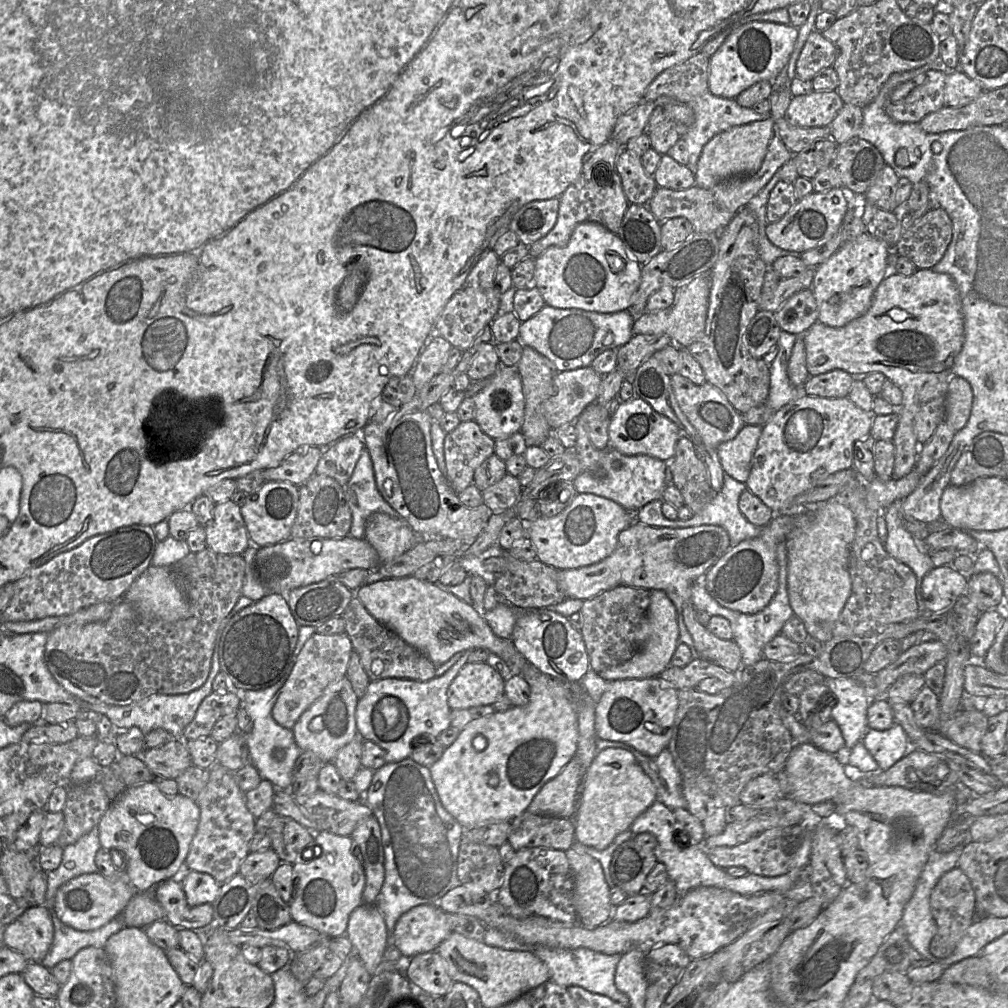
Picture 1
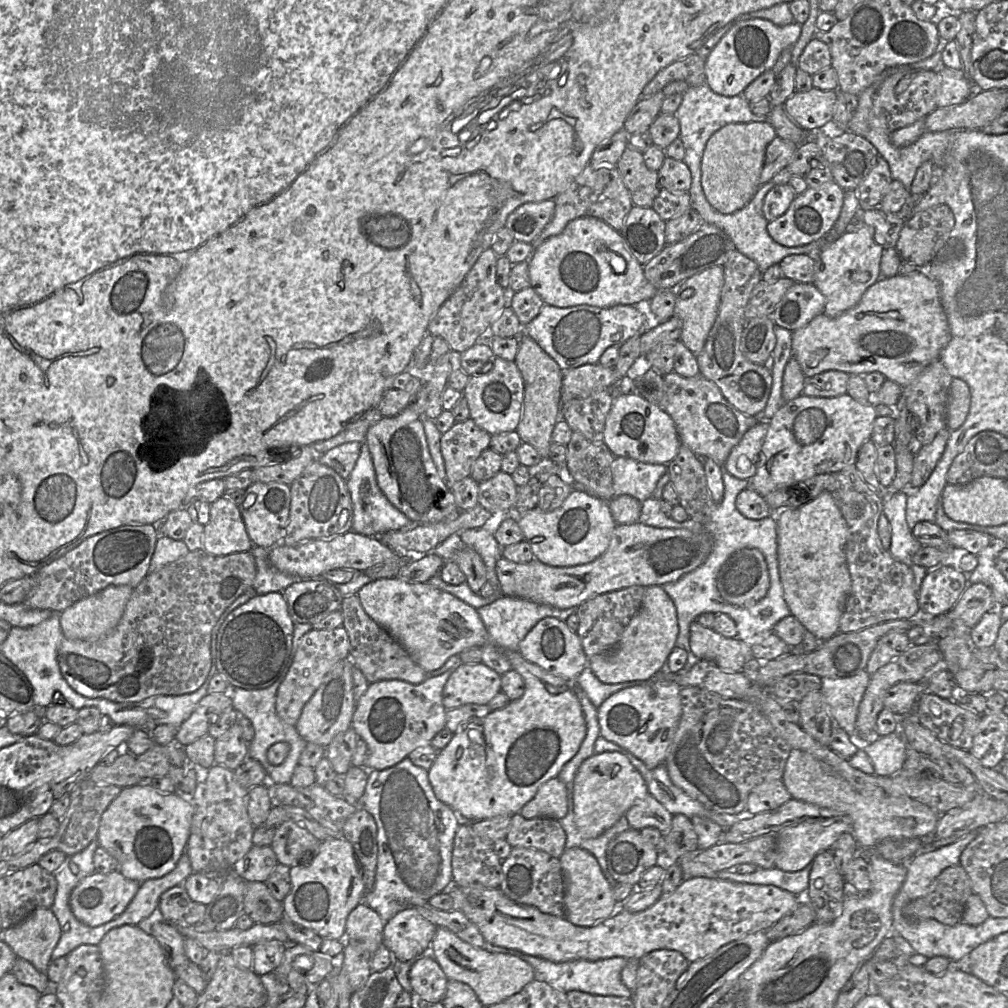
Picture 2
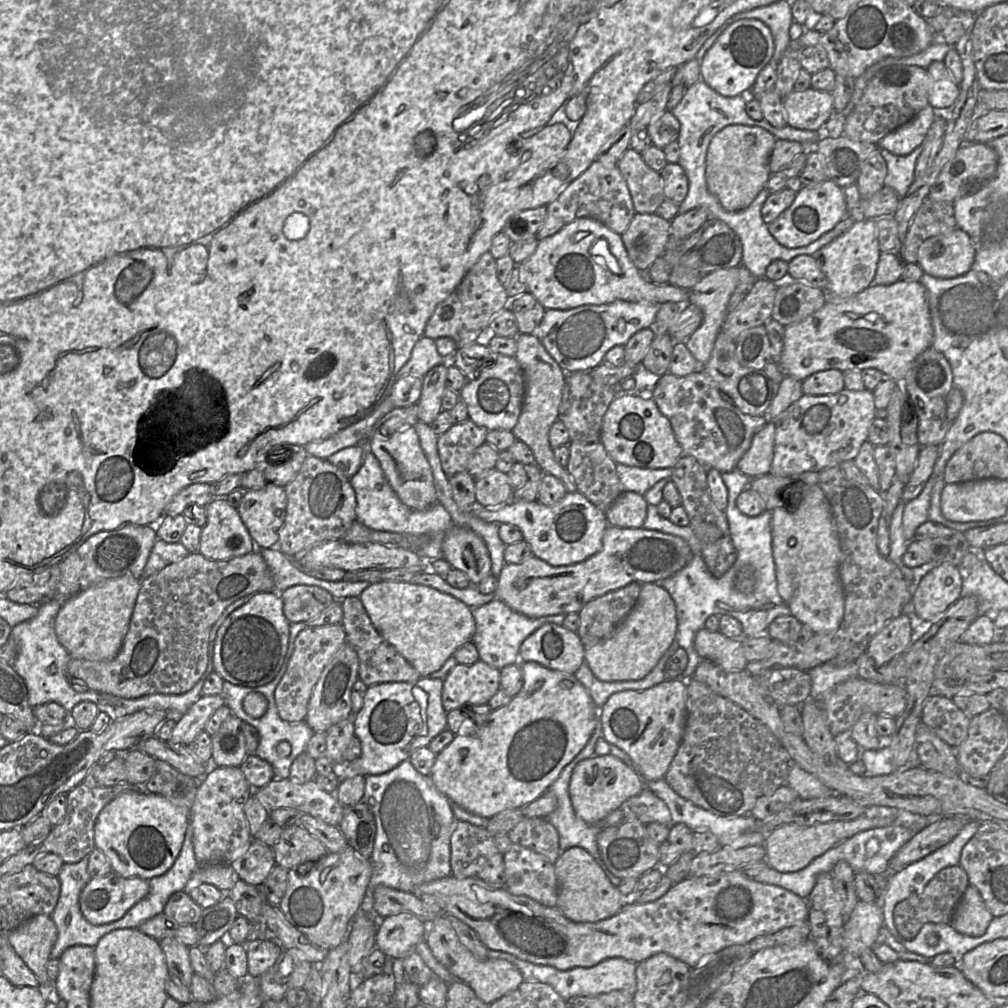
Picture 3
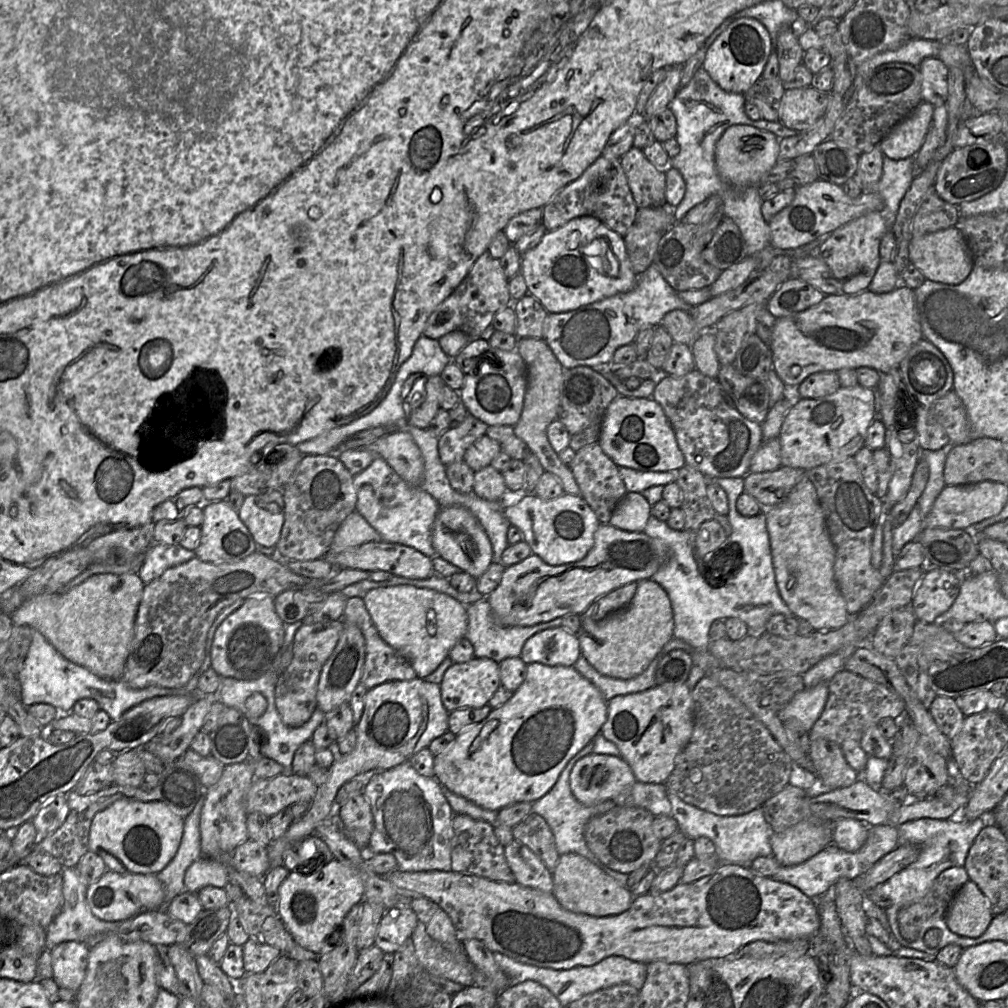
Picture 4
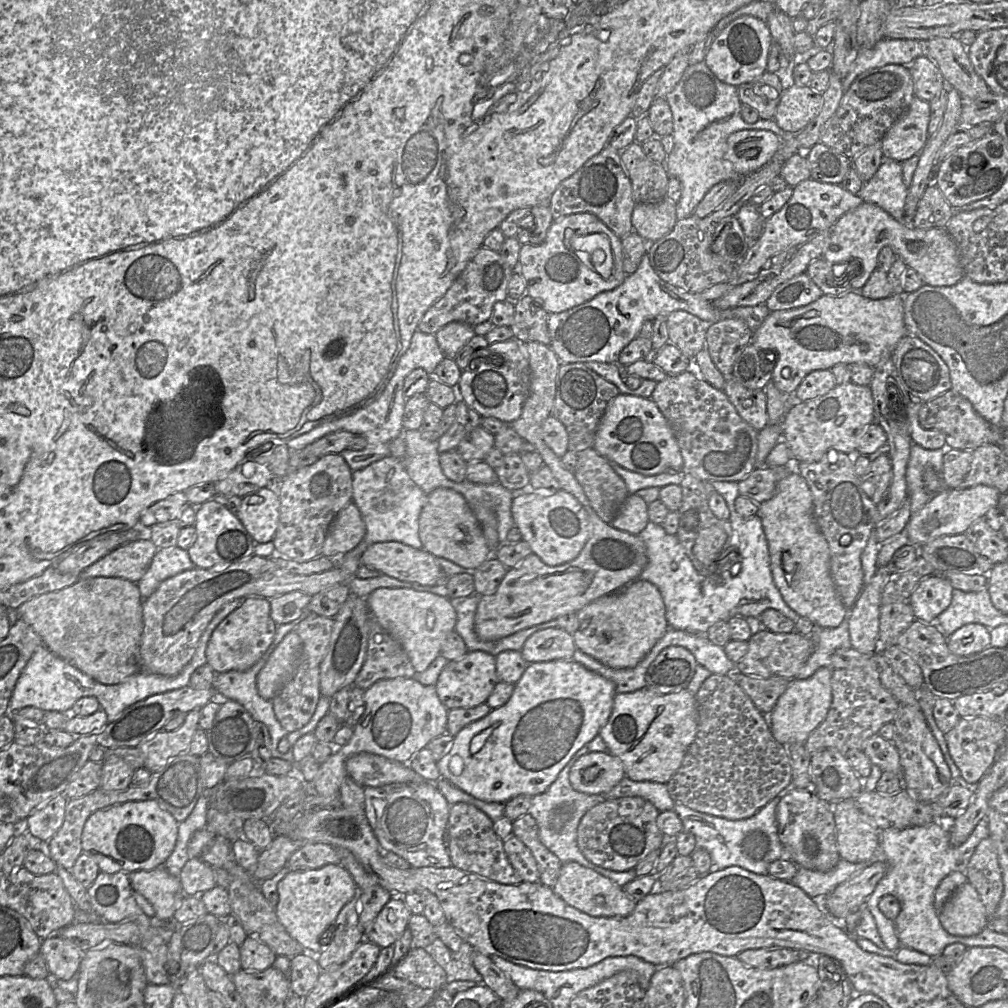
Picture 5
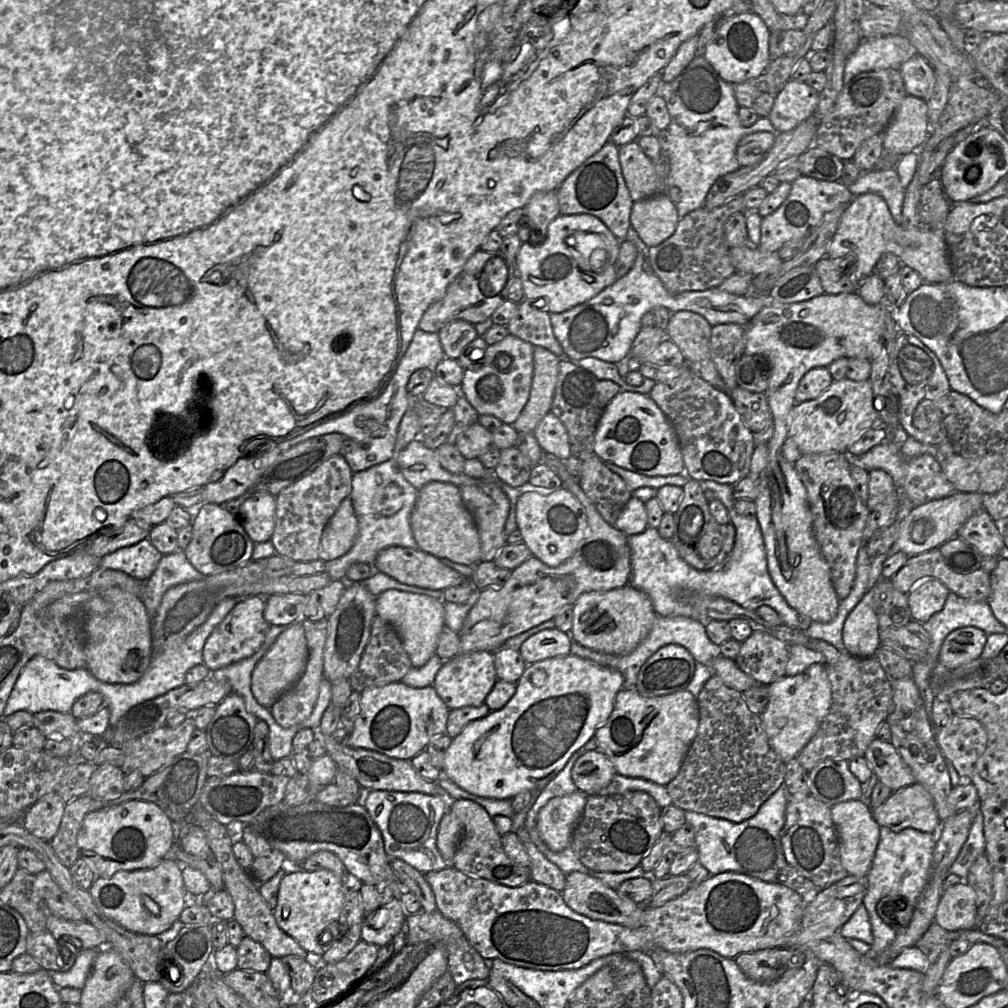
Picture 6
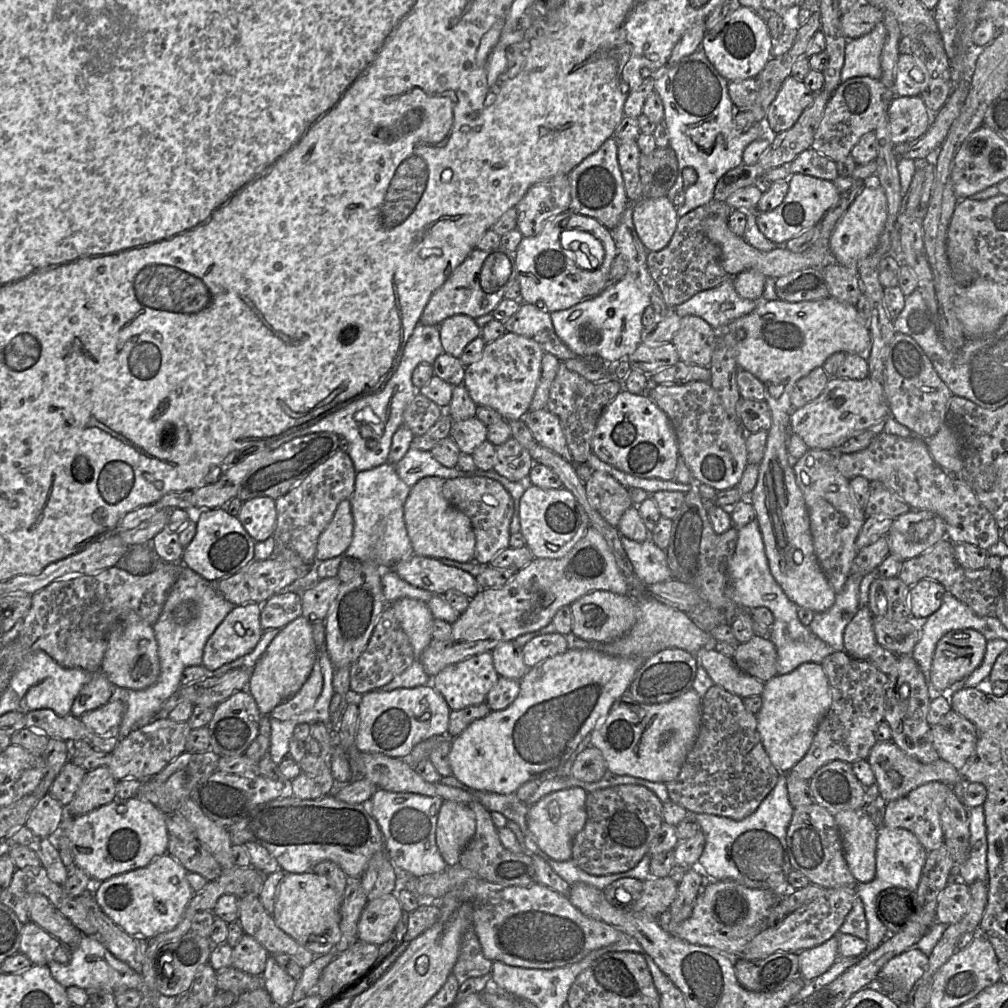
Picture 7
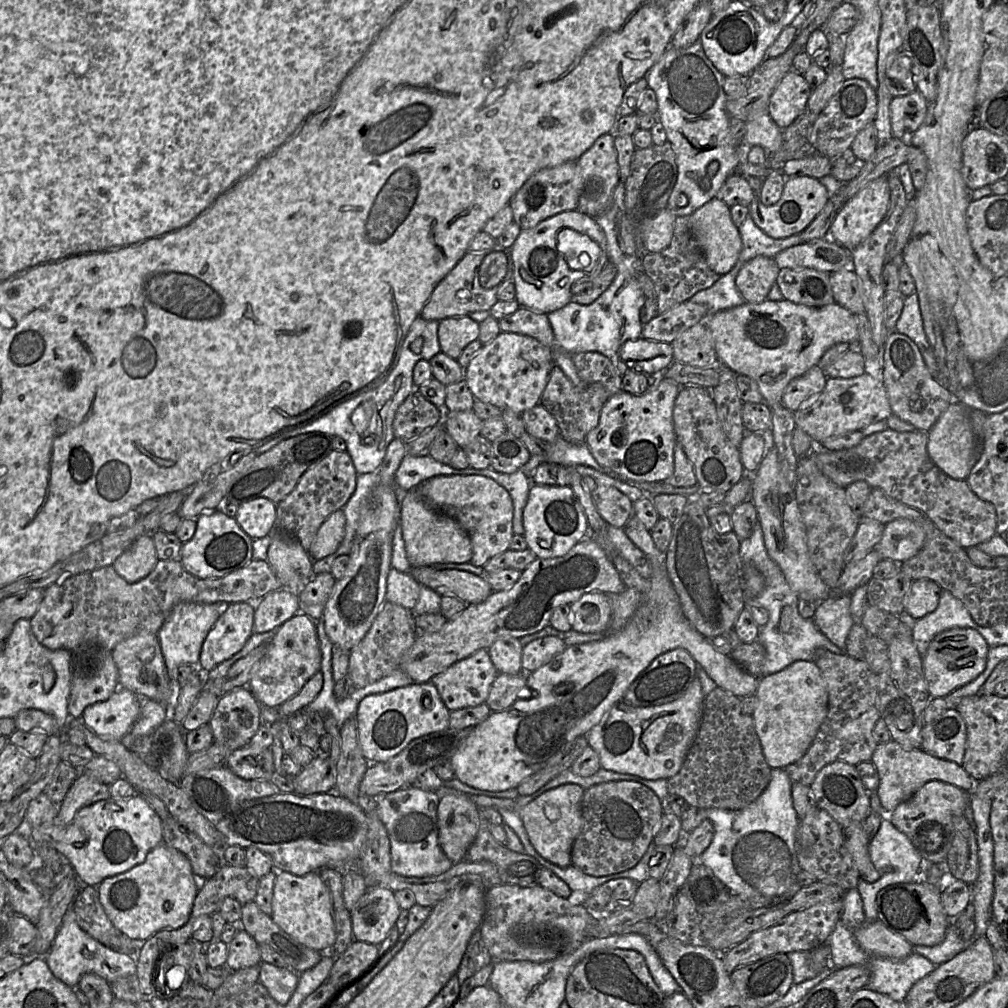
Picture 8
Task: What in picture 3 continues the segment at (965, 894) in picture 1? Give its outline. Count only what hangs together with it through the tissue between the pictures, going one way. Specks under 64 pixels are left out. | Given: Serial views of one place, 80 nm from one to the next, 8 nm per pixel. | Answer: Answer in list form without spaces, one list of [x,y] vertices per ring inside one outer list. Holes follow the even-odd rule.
[[[960,865],[941,870],[928,882],[921,894],[912,895],[896,905],[894,923],[898,931],[905,939],[913,939],[926,922],[950,924],[954,911],[969,885],[968,875]]]

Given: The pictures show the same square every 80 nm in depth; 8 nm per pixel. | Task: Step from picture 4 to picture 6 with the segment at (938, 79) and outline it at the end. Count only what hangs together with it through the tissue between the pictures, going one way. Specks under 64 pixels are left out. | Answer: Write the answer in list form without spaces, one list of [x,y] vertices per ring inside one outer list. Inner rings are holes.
[[[916,53],[898,69],[907,95],[921,99],[931,96],[935,85],[935,70],[922,55]]]

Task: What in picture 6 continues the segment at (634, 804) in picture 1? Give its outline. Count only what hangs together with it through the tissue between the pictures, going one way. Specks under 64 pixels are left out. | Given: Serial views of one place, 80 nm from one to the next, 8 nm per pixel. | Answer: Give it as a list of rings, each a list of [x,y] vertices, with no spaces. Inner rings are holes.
[[[591,750],[580,756],[571,771],[577,789],[586,795],[597,795],[616,775],[609,757],[599,750]]]

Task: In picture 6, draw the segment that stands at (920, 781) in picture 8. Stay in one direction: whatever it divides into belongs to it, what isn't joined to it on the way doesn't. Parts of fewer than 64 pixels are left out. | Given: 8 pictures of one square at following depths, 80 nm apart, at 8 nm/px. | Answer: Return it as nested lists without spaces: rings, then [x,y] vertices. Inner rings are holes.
[[[876,737],[867,747],[864,757],[878,781],[889,787],[892,792],[916,783],[912,771],[891,742]]]

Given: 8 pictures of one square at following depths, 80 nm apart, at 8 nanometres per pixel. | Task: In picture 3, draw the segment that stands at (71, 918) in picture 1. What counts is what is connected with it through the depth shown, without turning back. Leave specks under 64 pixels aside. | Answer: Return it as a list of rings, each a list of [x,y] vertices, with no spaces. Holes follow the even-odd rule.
[[[115,872],[93,877],[79,896],[79,905],[85,919],[93,925],[102,925],[122,918],[149,892],[149,880],[123,878]]]

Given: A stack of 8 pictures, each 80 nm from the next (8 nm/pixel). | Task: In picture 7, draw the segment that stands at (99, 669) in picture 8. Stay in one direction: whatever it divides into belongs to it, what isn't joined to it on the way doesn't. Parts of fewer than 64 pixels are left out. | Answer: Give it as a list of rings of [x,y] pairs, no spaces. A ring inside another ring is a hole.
[[[101,670],[92,672],[89,677],[89,681],[81,688],[73,701],[71,714],[77,718],[80,718],[84,713],[105,705],[111,699],[114,688],[115,686],[108,680],[106,675]]]

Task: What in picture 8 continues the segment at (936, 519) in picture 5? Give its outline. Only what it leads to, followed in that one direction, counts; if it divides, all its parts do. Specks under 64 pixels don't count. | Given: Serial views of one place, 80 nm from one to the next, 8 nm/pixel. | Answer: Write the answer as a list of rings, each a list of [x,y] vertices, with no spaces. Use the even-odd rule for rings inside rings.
[[[900,518],[885,525],[875,549],[882,559],[901,564],[922,549],[925,538],[922,527],[911,520]]]

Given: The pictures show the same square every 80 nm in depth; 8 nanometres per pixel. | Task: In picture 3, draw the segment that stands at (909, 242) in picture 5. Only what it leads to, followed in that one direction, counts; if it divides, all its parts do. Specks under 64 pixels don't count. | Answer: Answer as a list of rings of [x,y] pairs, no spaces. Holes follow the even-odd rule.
[[[874,219],[855,222],[848,231],[816,251],[812,256],[827,279],[824,291],[828,294],[828,299],[847,299],[868,288],[876,274],[880,255],[878,230]],[[961,229],[925,240],[917,253],[917,264],[936,278],[955,278],[967,273],[975,259],[972,239]]]

